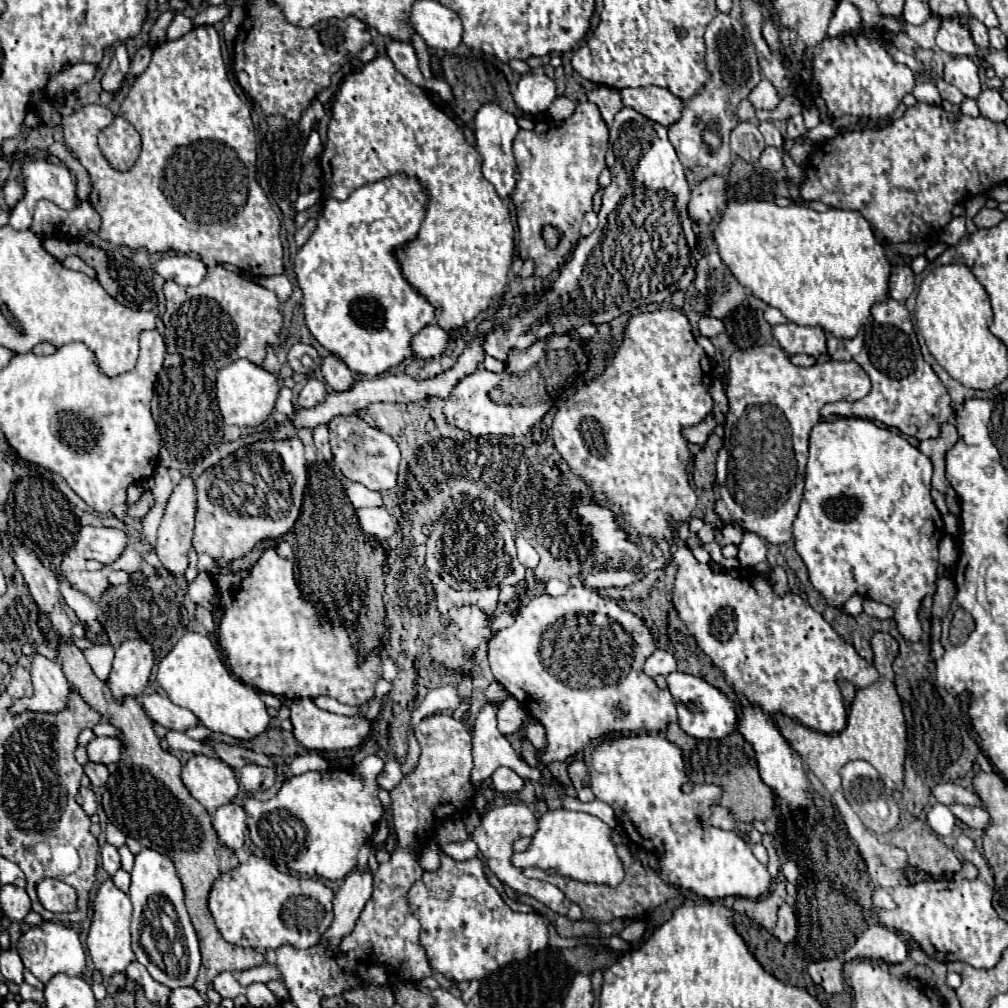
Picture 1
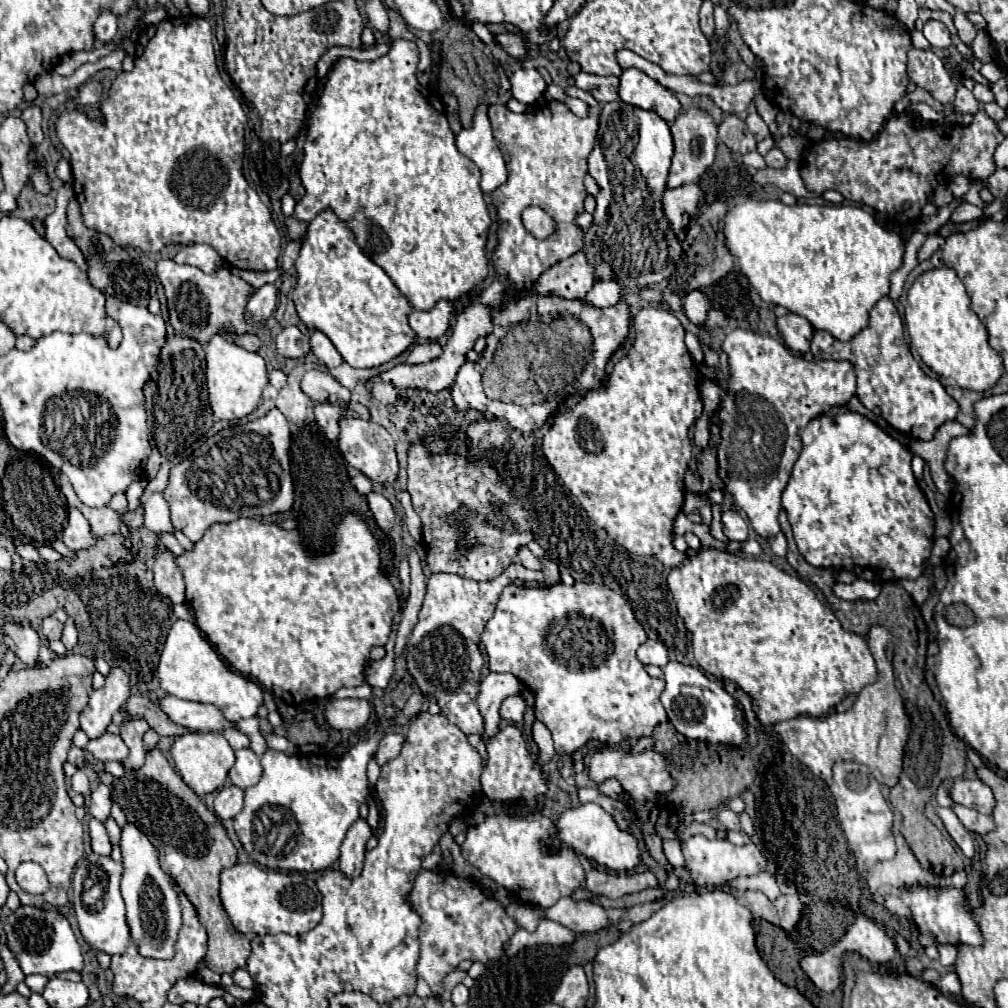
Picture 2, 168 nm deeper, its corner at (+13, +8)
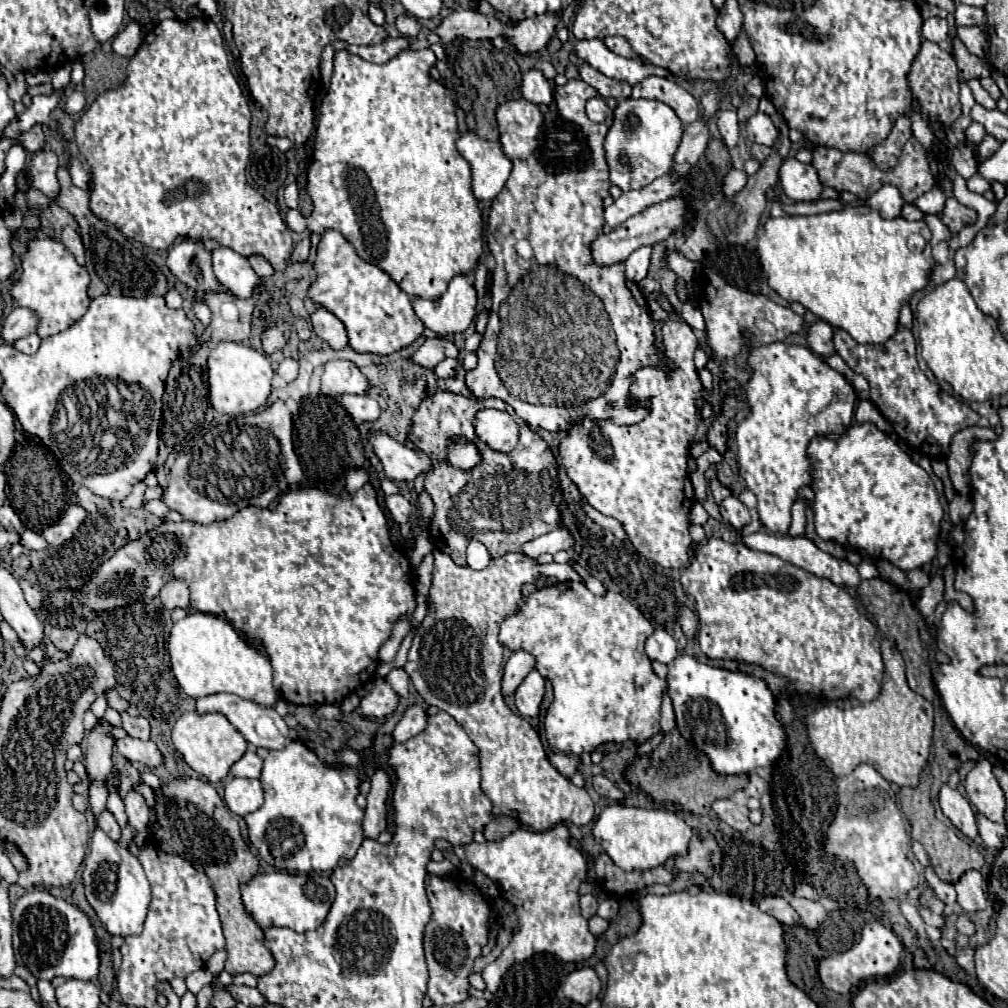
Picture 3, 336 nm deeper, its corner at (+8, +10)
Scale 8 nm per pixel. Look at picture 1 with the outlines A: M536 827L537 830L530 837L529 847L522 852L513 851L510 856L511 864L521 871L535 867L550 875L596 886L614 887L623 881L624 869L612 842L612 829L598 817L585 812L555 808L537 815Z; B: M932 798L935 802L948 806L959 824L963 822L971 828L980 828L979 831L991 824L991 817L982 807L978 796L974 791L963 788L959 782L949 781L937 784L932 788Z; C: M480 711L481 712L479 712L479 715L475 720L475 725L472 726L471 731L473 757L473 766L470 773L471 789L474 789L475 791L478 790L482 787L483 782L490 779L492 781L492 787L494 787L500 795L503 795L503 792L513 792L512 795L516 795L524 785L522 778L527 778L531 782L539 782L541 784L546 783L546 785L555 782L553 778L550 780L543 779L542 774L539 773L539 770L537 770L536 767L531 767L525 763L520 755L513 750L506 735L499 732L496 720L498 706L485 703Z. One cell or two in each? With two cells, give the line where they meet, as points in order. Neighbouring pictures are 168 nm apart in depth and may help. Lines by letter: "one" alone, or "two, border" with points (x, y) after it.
A: one
B: two, border (948, 806), (955, 802), (981, 807)
C: two, border (522, 777), (510, 767), (500, 766), (490, 778)

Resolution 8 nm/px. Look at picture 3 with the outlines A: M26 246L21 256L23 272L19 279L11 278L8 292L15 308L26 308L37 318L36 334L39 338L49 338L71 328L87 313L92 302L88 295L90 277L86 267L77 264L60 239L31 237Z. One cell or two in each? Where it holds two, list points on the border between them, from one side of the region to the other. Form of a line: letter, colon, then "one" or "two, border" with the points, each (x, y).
A: one

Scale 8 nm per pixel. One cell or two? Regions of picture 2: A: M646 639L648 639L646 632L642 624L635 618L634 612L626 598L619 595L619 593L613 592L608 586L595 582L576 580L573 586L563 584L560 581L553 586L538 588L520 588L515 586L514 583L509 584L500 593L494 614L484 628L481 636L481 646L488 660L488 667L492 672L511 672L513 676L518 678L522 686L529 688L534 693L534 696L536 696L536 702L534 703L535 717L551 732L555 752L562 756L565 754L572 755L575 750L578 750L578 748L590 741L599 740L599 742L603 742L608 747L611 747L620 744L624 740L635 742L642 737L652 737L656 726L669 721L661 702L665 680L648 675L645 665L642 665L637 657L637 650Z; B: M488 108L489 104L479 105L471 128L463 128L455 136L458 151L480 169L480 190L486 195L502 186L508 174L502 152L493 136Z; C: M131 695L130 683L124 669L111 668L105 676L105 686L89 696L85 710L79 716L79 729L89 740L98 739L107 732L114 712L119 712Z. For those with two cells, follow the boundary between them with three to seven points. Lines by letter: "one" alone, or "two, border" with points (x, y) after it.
A: one
B: one
C: one

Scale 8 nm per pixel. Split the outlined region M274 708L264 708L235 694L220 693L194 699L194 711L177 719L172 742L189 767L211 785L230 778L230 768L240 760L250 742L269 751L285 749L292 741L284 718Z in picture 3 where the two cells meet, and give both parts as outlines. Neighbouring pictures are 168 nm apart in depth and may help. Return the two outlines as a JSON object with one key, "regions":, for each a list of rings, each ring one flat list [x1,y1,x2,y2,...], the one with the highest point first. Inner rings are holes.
{"regions":[[[220,693,202,698,194,699,194,712,197,714,223,714,225,718,232,724,233,729,238,730,242,734,242,738,255,747,265,748,269,751,278,751,285,749,292,741,289,738,289,730,284,718,277,714,274,708,264,708,253,702,248,702,235,696,235,694]],[[194,711,186,712,177,719,172,729,172,742,189,767,204,776,211,785,229,780,231,766,245,754,248,744,223,714,199,715]]]}

